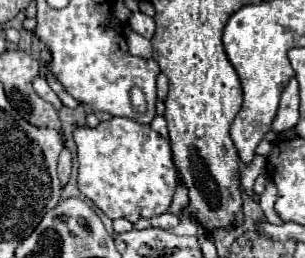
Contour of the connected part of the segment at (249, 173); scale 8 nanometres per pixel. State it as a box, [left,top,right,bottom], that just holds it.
[240,155,266,201]

